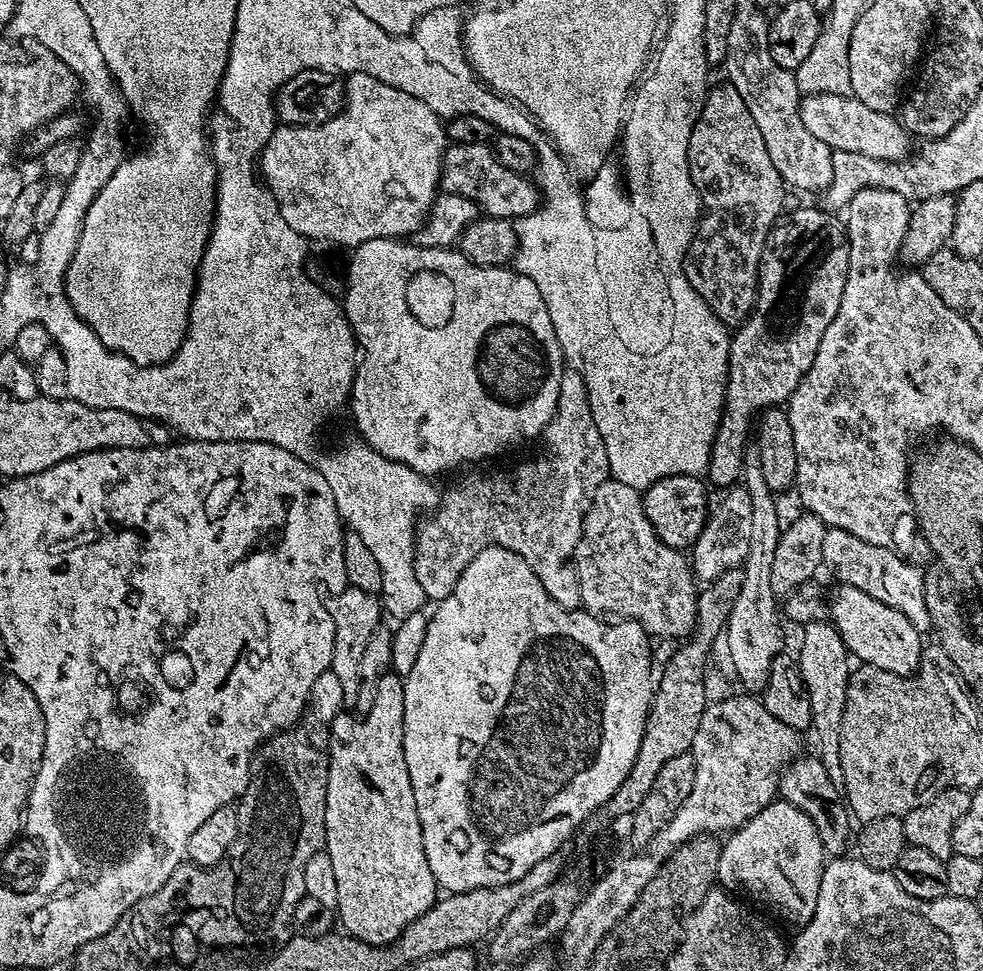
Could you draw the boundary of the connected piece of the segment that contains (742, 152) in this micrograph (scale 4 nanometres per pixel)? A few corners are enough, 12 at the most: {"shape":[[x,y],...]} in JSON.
{"shape":[[742,94],[689,136],[702,211],[682,259],[721,323],[756,301],[786,185]]}

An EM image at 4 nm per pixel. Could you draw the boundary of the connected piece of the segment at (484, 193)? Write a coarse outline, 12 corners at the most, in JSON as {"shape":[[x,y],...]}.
{"shape":[[449,143],[440,192],[512,220],[542,196],[488,144]]}

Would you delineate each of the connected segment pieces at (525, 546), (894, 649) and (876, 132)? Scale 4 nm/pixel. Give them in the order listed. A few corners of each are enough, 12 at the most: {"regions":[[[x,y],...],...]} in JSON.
{"regions":[[[582,374],[536,456],[443,489],[414,578],[439,602],[482,549],[581,607],[572,555],[610,476]],[[843,582],[831,624],[860,664],[899,676],[920,664],[906,614]],[[813,92],[800,102],[806,130],[833,152],[879,160],[909,155],[895,115],[851,94]]]}

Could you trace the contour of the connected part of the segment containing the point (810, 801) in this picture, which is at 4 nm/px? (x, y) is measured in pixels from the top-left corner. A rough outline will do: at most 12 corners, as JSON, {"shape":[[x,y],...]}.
{"shape":[[797,755],[780,773],[779,799],[814,822],[829,857],[854,832],[844,797],[819,755]]}

